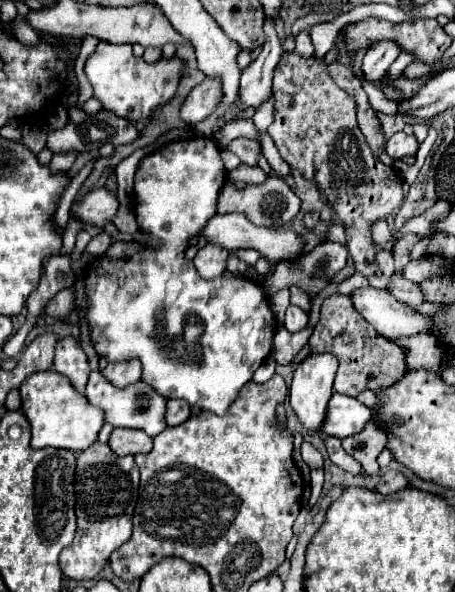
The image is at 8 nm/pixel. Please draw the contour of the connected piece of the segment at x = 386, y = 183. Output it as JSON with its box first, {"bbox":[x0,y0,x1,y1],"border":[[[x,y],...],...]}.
{"bbox":[267,53,405,277],"border":[[[283,53],[279,65],[275,67],[273,93],[275,93],[275,121],[267,129],[267,133],[271,135],[285,163],[291,169],[297,169],[305,179],[315,181],[315,185],[327,195],[327,201],[335,217],[345,227],[345,235],[347,235],[345,247],[355,265],[355,271],[363,273],[365,277],[375,277],[377,275],[377,261],[375,261],[377,249],[375,249],[371,229],[379,219],[387,219],[391,213],[395,213],[403,201],[405,183],[401,179],[399,169],[387,167],[373,157],[373,151],[367,139],[359,135],[357,103],[353,101],[353,97],[349,97],[345,91],[341,91],[333,83],[321,59],[301,57],[295,53]]]}

